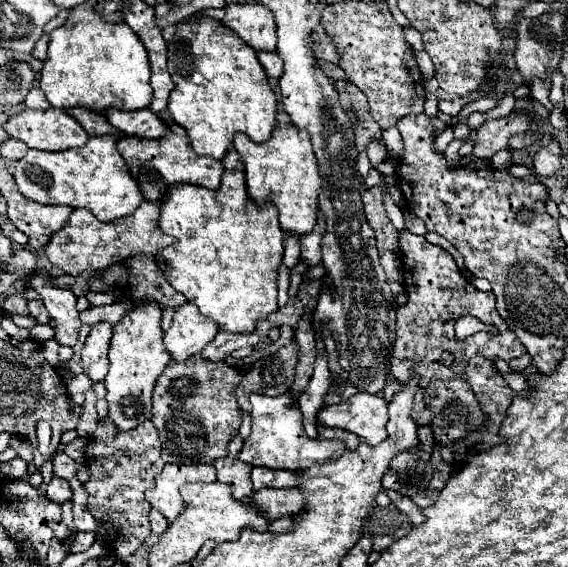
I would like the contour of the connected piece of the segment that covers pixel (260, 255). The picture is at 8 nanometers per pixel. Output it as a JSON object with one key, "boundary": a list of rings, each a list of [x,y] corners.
{"boundary":[[[229,147],[229,149],[227,149],[227,155],[221,159],[221,163],[223,163],[225,171],[223,171],[223,175],[221,175],[221,185],[219,185],[219,189],[215,189],[215,191],[205,189],[205,187],[191,187],[191,185],[183,185],[183,183],[179,183],[179,187],[167,187],[167,195],[163,197],[161,215],[159,215],[159,221],[157,221],[157,223],[159,223],[159,229],[161,229],[163,233],[173,235],[173,237],[179,239],[179,241],[173,243],[171,247],[165,247],[163,251],[157,253],[157,265],[159,265],[161,271],[165,273],[167,281],[169,281],[179,293],[183,293],[189,303],[193,303],[195,307],[199,307],[199,311],[201,311],[205,317],[213,319],[213,321],[219,325],[219,329],[229,331],[229,333],[251,333],[251,331],[255,329],[255,321],[265,319],[265,317],[269,317],[273,311],[279,309],[279,305],[277,305],[277,269],[279,269],[279,265],[281,265],[281,261],[283,261],[283,231],[281,231],[281,227],[279,227],[279,219],[277,219],[275,207],[271,207],[269,203],[265,203],[263,207],[259,207],[259,205],[247,195],[247,185],[245,185],[245,175],[243,175],[243,161],[239,159],[239,153],[235,151],[235,147]]]}

